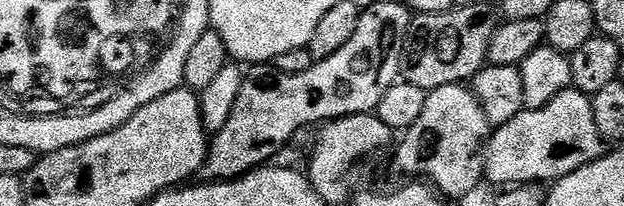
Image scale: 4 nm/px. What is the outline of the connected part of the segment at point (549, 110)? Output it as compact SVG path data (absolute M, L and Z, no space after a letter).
M570 87L555 95L547 107L525 109L511 123L492 130L487 146L487 181L496 187L556 183L606 152L607 143L595 127L592 100Z

